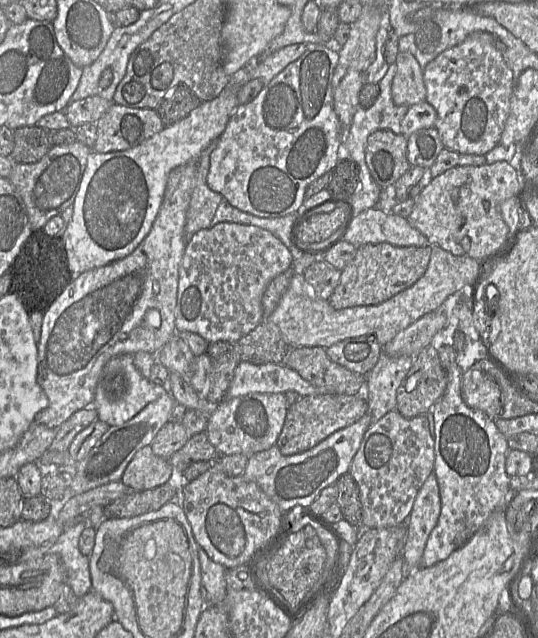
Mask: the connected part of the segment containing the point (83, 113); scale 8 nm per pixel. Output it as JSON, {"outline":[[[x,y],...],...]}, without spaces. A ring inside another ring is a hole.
{"outline":[[[96,95],[70,102],[64,112],[70,123],[70,128],[75,128],[86,123],[96,123],[112,104],[114,104],[113,101]]]}

